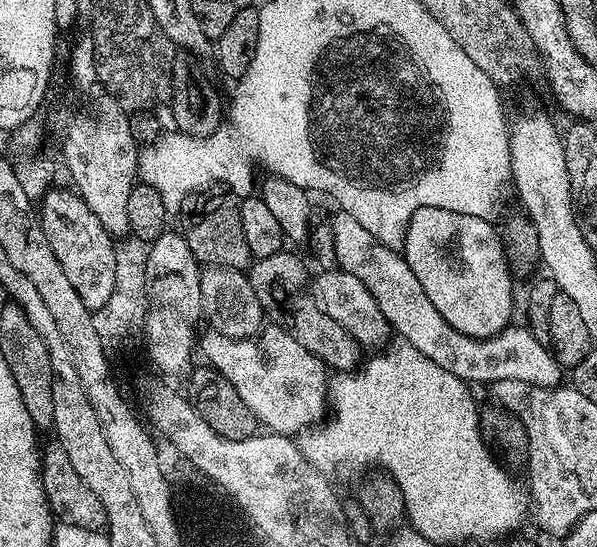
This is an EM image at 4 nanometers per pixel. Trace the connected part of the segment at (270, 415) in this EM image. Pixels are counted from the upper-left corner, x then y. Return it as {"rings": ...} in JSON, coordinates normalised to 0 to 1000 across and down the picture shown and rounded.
{"rings":[[[451,596],[436,607],[432,620],[389,620],[369,605],[345,603],[338,620],[335,614],[333,642],[350,654],[348,669],[394,704],[394,718],[407,726],[407,737],[427,755],[439,782],[459,795],[497,799],[546,764],[554,686],[544,662],[501,631],[482,603]]]}

